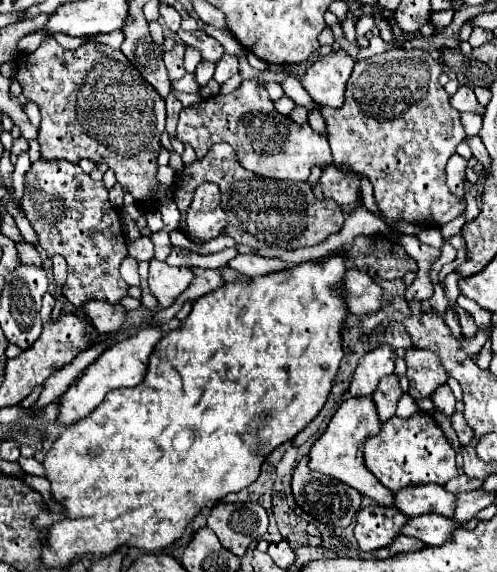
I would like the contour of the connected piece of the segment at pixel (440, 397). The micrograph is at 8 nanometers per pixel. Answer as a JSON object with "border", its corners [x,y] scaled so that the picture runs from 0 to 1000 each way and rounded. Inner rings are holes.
{"border":[[[901,670],[885,673],[885,677],[873,684],[873,691],[869,691],[869,701],[873,701],[873,708],[877,708],[877,712],[881,712],[889,722],[897,722],[897,726],[909,726],[909,722],[913,722],[918,698],[913,698],[913,691],[909,691],[909,680],[901,677]]]}

